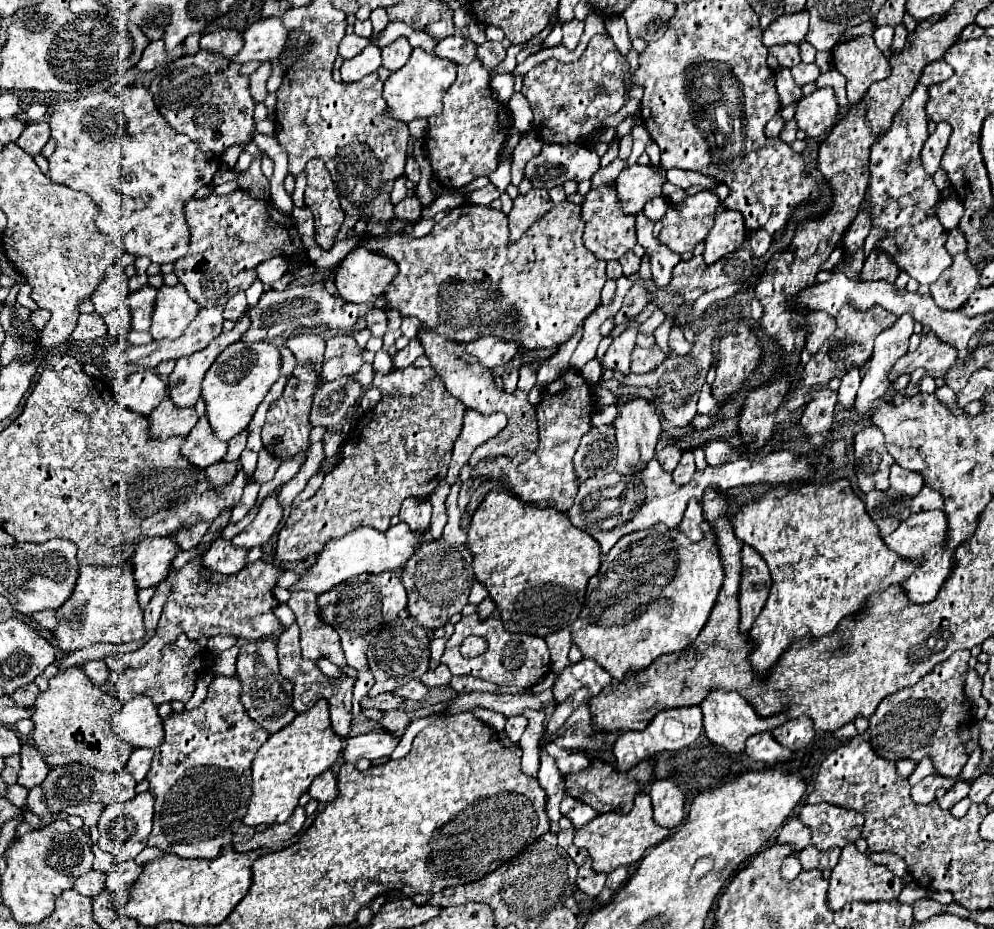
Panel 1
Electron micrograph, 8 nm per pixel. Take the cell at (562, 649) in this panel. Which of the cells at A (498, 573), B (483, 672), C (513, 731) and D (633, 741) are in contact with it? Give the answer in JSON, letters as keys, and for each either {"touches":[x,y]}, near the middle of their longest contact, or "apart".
{"A":{"touches":[557,630]},"B":{"touches":[548,651]},"C":"apart","D":"apart"}

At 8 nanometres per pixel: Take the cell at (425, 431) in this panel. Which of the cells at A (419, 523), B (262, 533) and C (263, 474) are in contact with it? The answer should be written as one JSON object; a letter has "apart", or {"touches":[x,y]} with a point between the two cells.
{"A":{"touches":[408,497]},"B":{"touches":[281,522]},"C":"apart"}

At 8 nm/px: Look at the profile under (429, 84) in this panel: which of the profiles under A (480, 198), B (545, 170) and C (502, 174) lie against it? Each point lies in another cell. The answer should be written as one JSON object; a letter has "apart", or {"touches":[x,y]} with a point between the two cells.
{"A":"apart","B":"apart","C":"apart"}

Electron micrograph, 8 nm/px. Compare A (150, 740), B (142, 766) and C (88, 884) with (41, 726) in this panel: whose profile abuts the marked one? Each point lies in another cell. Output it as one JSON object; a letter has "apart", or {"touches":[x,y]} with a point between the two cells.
{"A":{"touches":[115,732]},"B":{"touches":[129,758]},"C":"apart"}

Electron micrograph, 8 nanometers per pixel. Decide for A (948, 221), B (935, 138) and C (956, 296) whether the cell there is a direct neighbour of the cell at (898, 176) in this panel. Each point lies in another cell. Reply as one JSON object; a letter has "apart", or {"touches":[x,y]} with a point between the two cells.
{"A":{"touches":[940,223]},"B":{"touches":[921,158]},"C":{"touches":[948,254]}}

